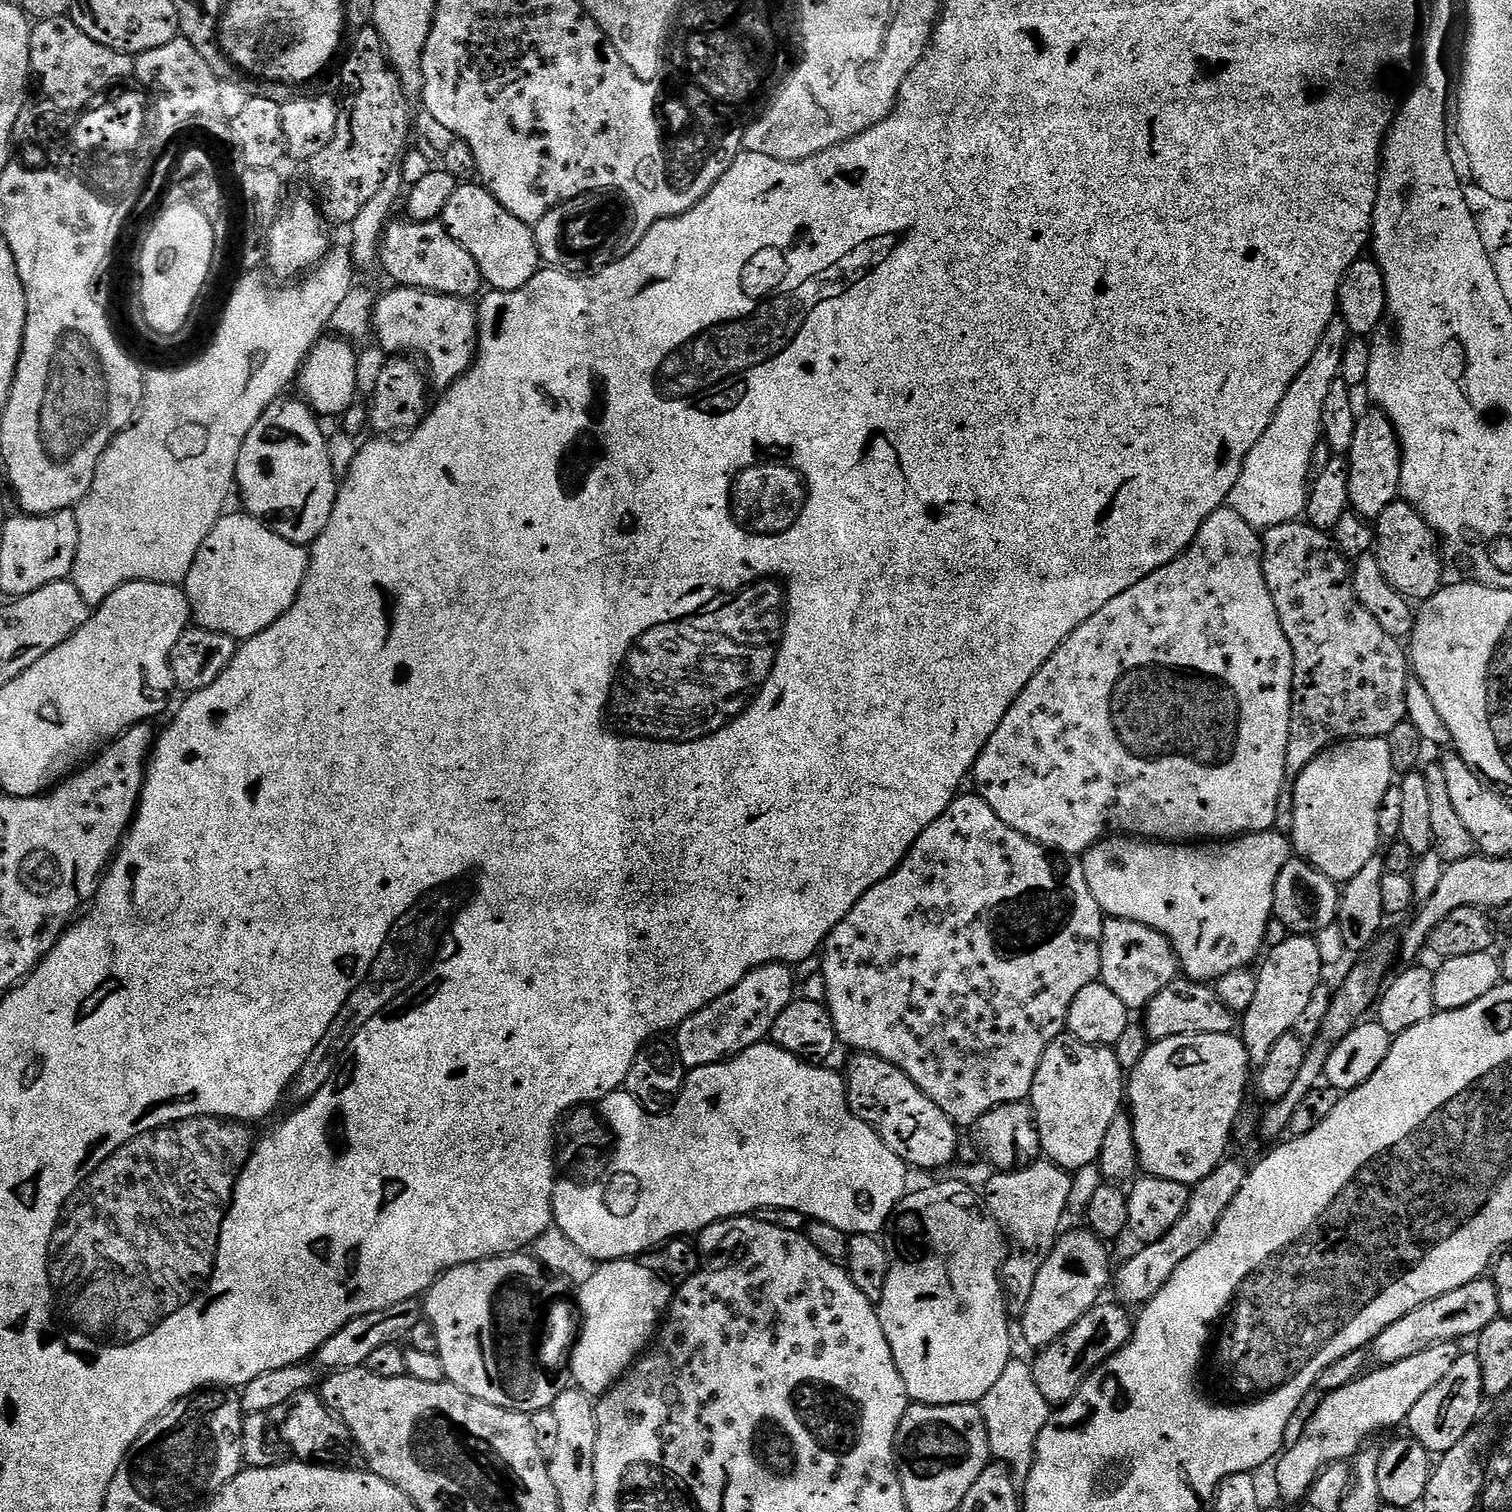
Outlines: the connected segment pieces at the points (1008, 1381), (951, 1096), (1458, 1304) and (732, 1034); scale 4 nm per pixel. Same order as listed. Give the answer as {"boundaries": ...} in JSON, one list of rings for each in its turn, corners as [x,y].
{"boundaries":[[[[1020,1358],[1008,1362],[1001,1377],[979,1401],[978,1407],[986,1422],[992,1456],[1009,1467],[1015,1477],[1027,1477],[1032,1469],[1037,1438],[1052,1413],[1052,1406],[1034,1383],[1031,1365]]],[[[979,794],[964,795],[957,795],[951,806],[934,823],[926,826],[926,830],[922,830],[922,834],[916,839],[914,846],[908,851],[903,862],[885,880],[878,882],[870,890],[866,890],[866,894],[862,894],[862,898],[856,903],[854,910],[850,910],[850,914],[846,914],[846,918],[842,918],[842,922],[838,922],[838,926],[834,926],[834,930],[822,945],[823,962],[821,973],[825,978],[825,1001],[828,1005],[828,1013],[834,1018],[837,1041],[843,1047],[845,1044],[848,1048],[856,1048],[852,1050],[857,1053],[877,1056],[894,1066],[898,1066],[908,1075],[910,1082],[914,1082],[914,1086],[918,1086],[918,1090],[922,1090],[922,1094],[926,1094],[926,1098],[930,1098],[930,1102],[934,1102],[934,1106],[938,1106],[948,1115],[953,1124],[957,1126],[963,1126],[963,1124],[973,1126],[983,1115],[994,1110],[1000,1104],[1027,1101],[1031,1097],[1034,1074],[1038,1074],[1038,1066],[1042,1062],[1042,1054],[1046,1050],[1046,1046],[1050,1046],[1050,1042],[1054,1042],[1054,1038],[1065,1035],[1068,1026],[1068,1015],[1070,1014],[1070,1002],[1074,1002],[1074,998],[1085,986],[1090,986],[1099,981],[1100,943],[1102,942],[1102,926],[1106,917],[1100,911],[1098,902],[1094,902],[1094,894],[1090,894],[1090,886],[1086,886],[1084,865],[1079,859],[1069,858],[1063,854],[1053,854],[1044,845],[1034,842],[1030,838],[1018,834],[1018,830],[1006,826],[1006,822],[1002,822],[1002,818],[998,818],[998,814],[994,814],[994,810],[990,810],[988,803]]],[[[1491,1279],[1466,1282],[1466,1286],[1450,1290],[1450,1294],[1438,1294],[1438,1298],[1430,1298],[1430,1302],[1422,1302],[1422,1306],[1410,1310],[1410,1314],[1402,1314],[1398,1322],[1386,1326],[1386,1330],[1382,1330],[1382,1334],[1372,1341],[1370,1356],[1380,1366],[1397,1364],[1435,1344],[1464,1342],[1467,1336],[1479,1337],[1480,1332],[1499,1316],[1498,1290]]],[[[767,964],[755,968],[738,982],[738,986],[734,986],[734,990],[722,994],[713,1004],[698,1010],[698,1014],[686,1018],[686,1022],[675,1029],[677,1056],[685,1069],[691,1070],[731,1060],[750,1046],[765,1043],[771,1037],[778,1014],[792,1004],[797,992],[795,974],[789,965]]]]}

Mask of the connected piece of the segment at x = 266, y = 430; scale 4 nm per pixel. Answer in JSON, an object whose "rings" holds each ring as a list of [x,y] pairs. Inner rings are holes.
{"rings":[[[281,398],[271,404],[254,422],[254,430],[246,434],[246,442],[238,454],[236,463],[235,491],[240,492],[243,511],[262,520],[286,542],[311,546],[326,530],[326,522],[330,522],[330,514],[334,510],[338,477],[331,468],[327,454],[328,436],[320,429],[321,421],[315,412],[299,398]]]}

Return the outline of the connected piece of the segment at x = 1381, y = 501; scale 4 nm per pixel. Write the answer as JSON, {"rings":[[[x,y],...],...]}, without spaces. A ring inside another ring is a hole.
{"rings":[[[1371,410],[1359,417],[1354,430],[1354,446],[1346,453],[1350,478],[1351,511],[1374,522],[1400,496],[1400,440],[1388,417],[1379,410]]]}

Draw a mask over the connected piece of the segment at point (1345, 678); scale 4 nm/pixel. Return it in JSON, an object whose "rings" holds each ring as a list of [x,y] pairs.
{"rings":[[[1293,522],[1283,524],[1282,526],[1274,526],[1267,529],[1263,533],[1262,543],[1264,546],[1264,577],[1266,578],[1266,586],[1270,590],[1270,594],[1274,598],[1274,610],[1278,610],[1278,618],[1282,622],[1282,630],[1286,634],[1286,638],[1290,642],[1290,650],[1294,658],[1294,666],[1292,667],[1292,717],[1290,718],[1290,742],[1286,746],[1286,778],[1284,779],[1285,788],[1278,798],[1278,810],[1276,811],[1276,827],[1275,831],[1285,834],[1291,833],[1294,826],[1294,787],[1296,779],[1302,774],[1302,770],[1306,770],[1306,766],[1310,766],[1310,762],[1314,762],[1314,758],[1319,752],[1326,748],[1331,748],[1333,744],[1338,744],[1346,740],[1361,740],[1362,738],[1381,738],[1391,737],[1391,732],[1401,723],[1405,723],[1408,711],[1406,710],[1406,686],[1410,679],[1410,656],[1397,637],[1386,634],[1386,630],[1382,630],[1382,626],[1378,626],[1378,622],[1374,622],[1374,617],[1370,615],[1370,610],[1366,610],[1366,606],[1362,606],[1362,602],[1358,602],[1358,598],[1354,594],[1354,586],[1352,585],[1353,565],[1347,556],[1341,554],[1336,546],[1335,539],[1329,533],[1318,530],[1314,525],[1307,522]]]}

